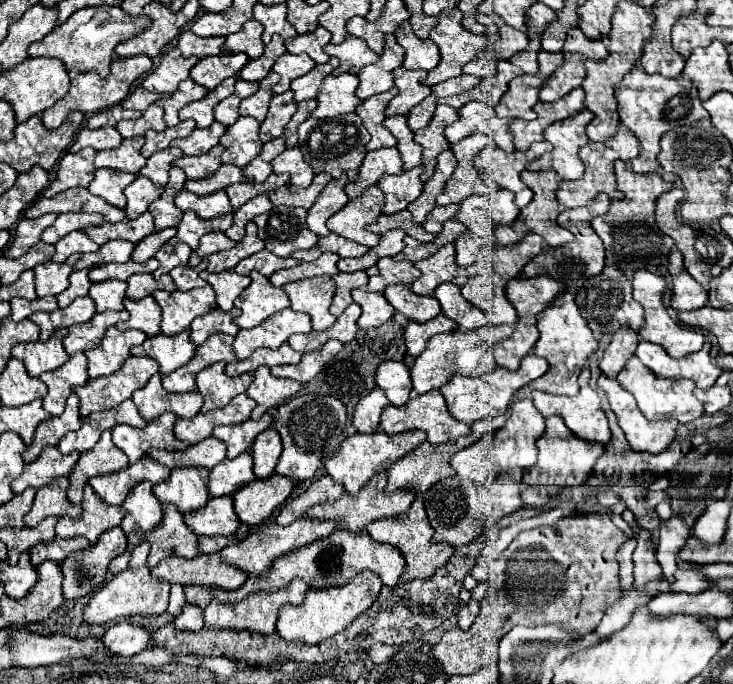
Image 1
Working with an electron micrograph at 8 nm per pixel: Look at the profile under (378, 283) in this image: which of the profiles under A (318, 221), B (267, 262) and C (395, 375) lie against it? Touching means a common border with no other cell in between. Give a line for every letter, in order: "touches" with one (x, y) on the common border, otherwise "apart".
A: apart
B: apart
C: apart

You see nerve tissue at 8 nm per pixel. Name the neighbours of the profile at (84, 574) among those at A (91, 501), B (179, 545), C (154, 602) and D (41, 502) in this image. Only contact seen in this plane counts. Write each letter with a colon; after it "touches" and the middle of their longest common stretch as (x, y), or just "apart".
A: touches (104, 531)
B: touches (118, 555)
C: touches (102, 584)
D: apart

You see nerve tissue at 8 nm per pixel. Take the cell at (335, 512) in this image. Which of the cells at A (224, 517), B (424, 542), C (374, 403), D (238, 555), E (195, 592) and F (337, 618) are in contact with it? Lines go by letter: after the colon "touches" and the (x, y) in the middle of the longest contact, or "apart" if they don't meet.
A: apart
B: touches (392, 518)
C: apart
D: touches (321, 519)
E: touches (350, 531)
F: apart

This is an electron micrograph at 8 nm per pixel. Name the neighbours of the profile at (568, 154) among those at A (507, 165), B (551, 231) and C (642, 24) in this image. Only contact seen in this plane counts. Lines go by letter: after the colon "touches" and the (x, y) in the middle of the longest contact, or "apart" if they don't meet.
A: touches (543, 153)
B: touches (544, 170)
C: touches (589, 123)

